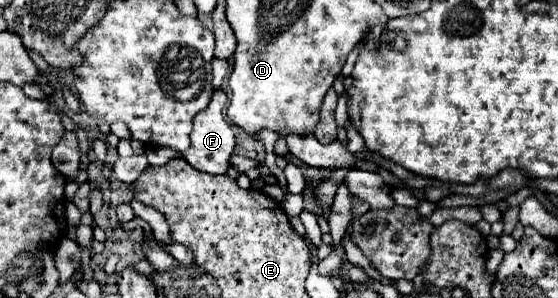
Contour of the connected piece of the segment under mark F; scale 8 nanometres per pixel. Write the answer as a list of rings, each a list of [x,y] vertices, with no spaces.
[[[217,89],[213,93],[213,99],[211,103],[207,105],[207,109],[203,109],[203,113],[197,113],[195,115],[195,121],[193,121],[193,131],[191,131],[191,147],[183,153],[185,161],[203,171],[203,173],[227,173],[229,169],[229,157],[233,155],[233,149],[235,149],[235,135],[233,135],[233,129],[231,129],[231,123],[225,119],[223,115],[223,109],[225,109],[225,91]]]

